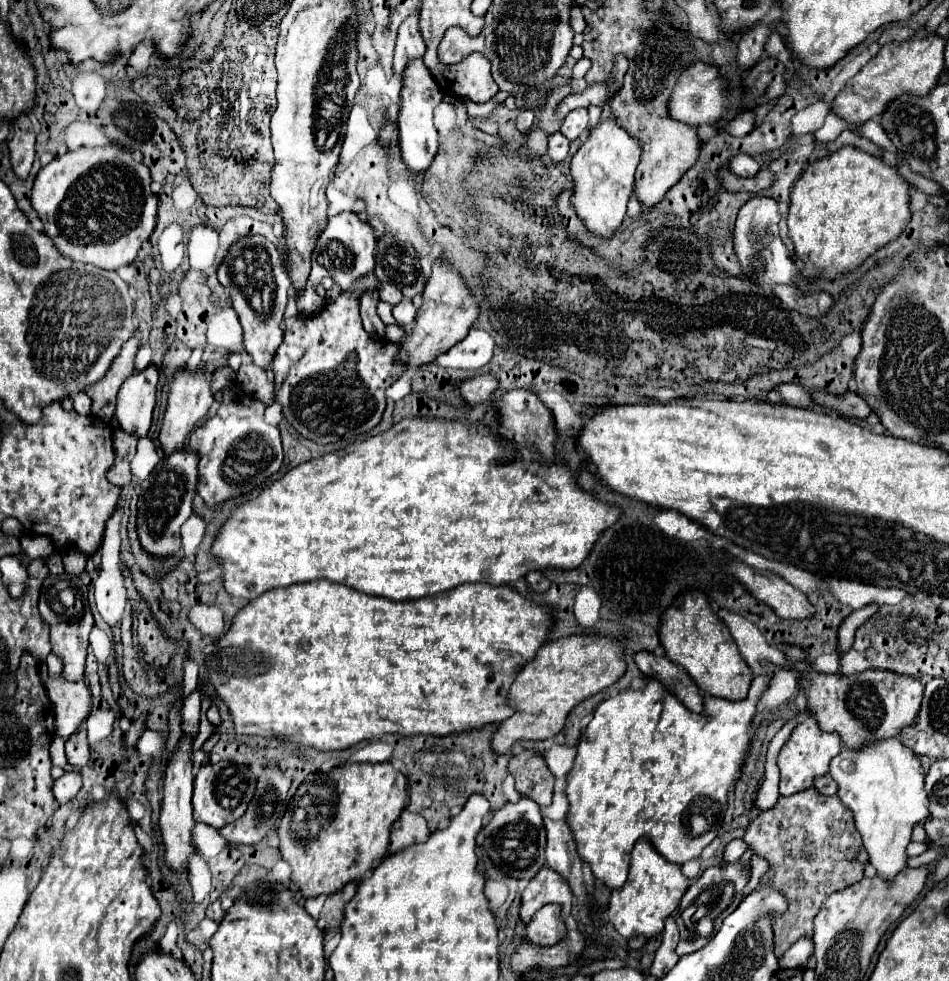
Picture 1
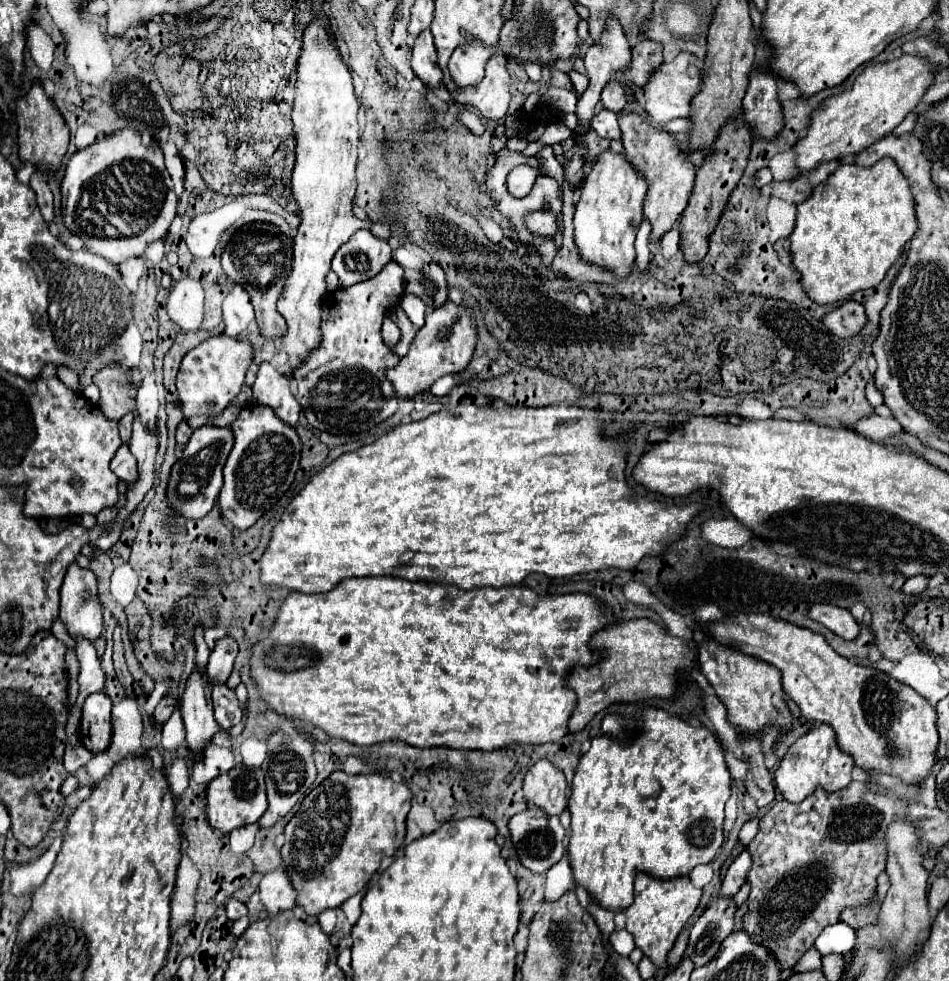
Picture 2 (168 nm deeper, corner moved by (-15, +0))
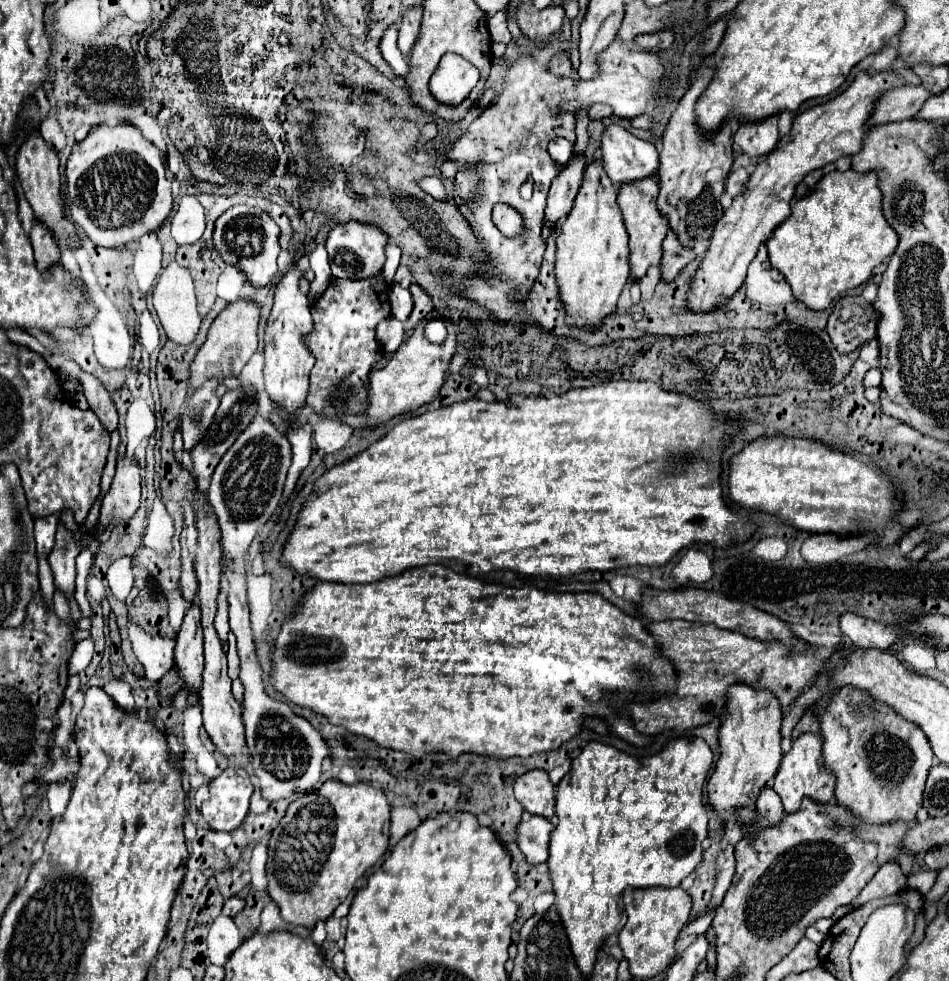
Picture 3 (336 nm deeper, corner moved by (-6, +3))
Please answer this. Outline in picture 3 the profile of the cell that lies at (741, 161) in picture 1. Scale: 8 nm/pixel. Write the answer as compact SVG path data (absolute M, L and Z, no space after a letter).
M738 168L738 170L730 172L730 174L728 174L728 180L726 180L726 192L728 192L728 196L736 198L736 196L744 190L744 184L746 184L748 176L750 176L750 174L748 174L746 168Z

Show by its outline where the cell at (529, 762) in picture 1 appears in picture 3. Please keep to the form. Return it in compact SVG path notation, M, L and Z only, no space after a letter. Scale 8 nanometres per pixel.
M532 770L514 782L514 796L534 816L554 816L554 784L544 770Z

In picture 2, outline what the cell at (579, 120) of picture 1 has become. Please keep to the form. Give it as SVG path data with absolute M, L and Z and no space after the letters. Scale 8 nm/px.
M601 109L593 115L591 127L597 131L597 135L607 139L621 139L621 129L617 125L617 115L609 109Z

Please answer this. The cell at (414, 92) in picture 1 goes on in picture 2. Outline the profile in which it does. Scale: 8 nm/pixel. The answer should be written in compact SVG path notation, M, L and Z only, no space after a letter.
M423 31L413 45L413 59L411 69L417 79L427 87L443 87L443 73L437 65L437 51L433 45L431 31Z

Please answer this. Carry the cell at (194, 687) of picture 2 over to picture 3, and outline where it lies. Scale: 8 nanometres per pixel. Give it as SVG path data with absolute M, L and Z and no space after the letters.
M198 598L190 602L190 608L184 616L180 632L176 634L174 648L176 666L180 676L186 680L186 688L190 692L202 686L202 670L204 670L204 654L202 654L202 624L200 624L200 608Z

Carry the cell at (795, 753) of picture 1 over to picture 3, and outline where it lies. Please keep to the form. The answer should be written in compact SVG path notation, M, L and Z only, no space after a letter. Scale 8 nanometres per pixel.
M808 732L798 736L792 744L792 750L788 754L784 754L772 788L782 798L784 810L788 814L796 812L800 808L802 798L814 798L814 800L820 800L820 802L828 802L834 796L834 776L824 766L822 738L818 738L814 734L808 734Z

